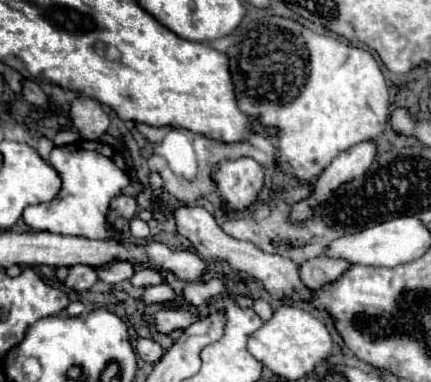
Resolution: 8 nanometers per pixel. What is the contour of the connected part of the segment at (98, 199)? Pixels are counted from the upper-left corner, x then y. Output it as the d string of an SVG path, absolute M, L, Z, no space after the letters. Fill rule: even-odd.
M80 139L72 145L54 147L54 151L50 153L50 165L62 177L62 191L50 203L26 207L24 223L36 231L118 241L120 239L118 231L108 227L108 215L110 215L110 201L118 193L122 193L122 187L130 183L128 165L122 153L118 153L114 147L106 143Z

